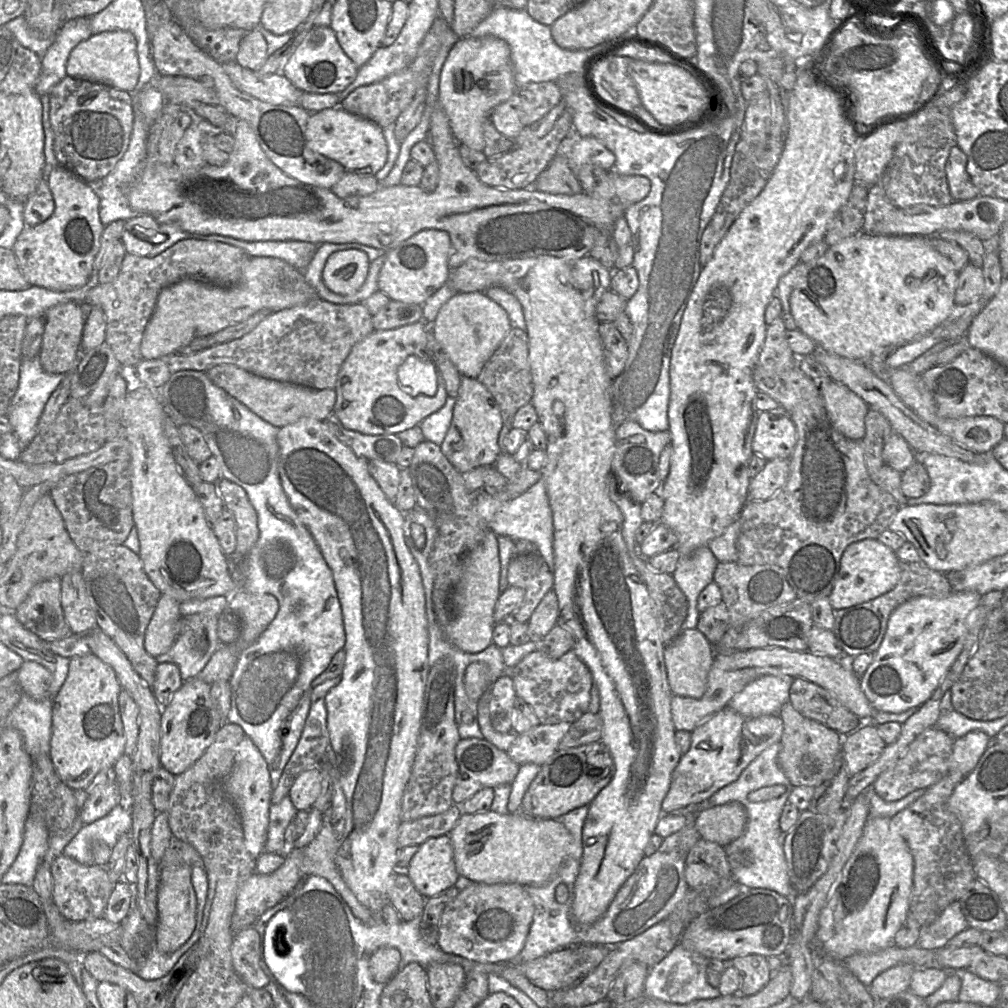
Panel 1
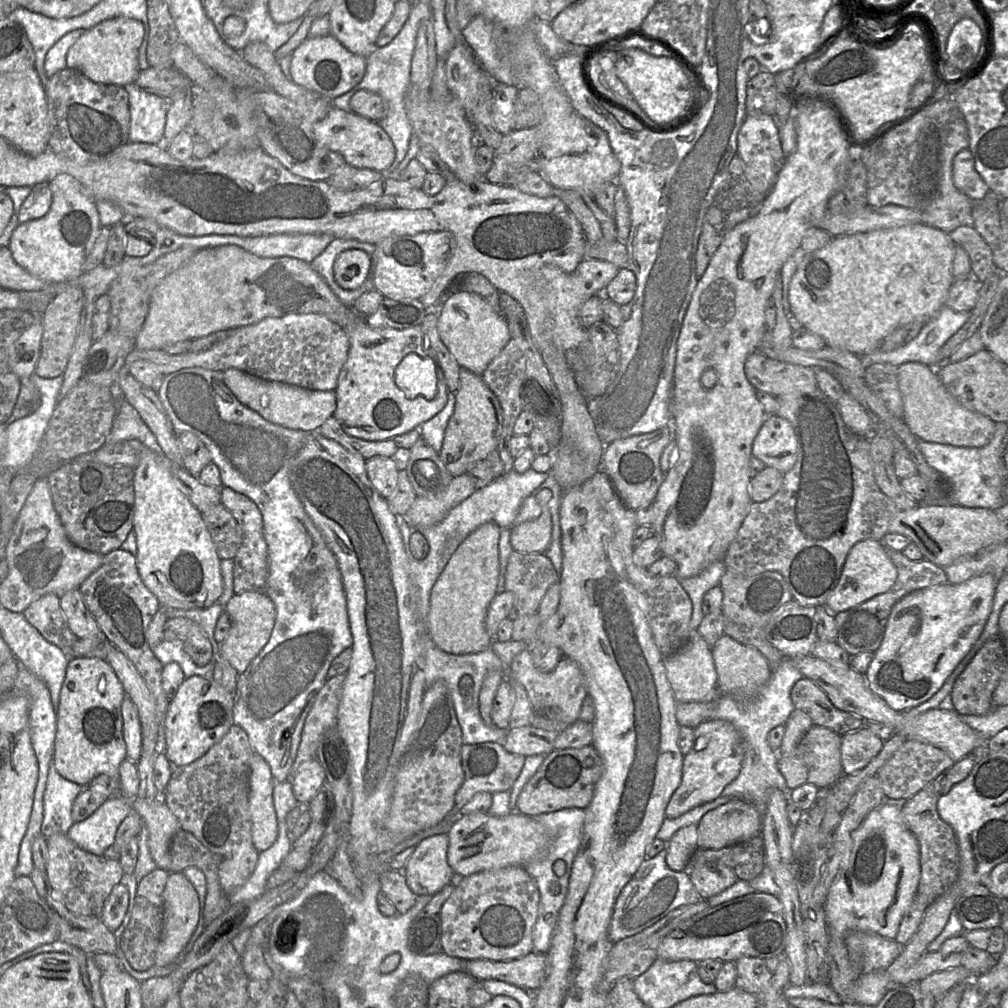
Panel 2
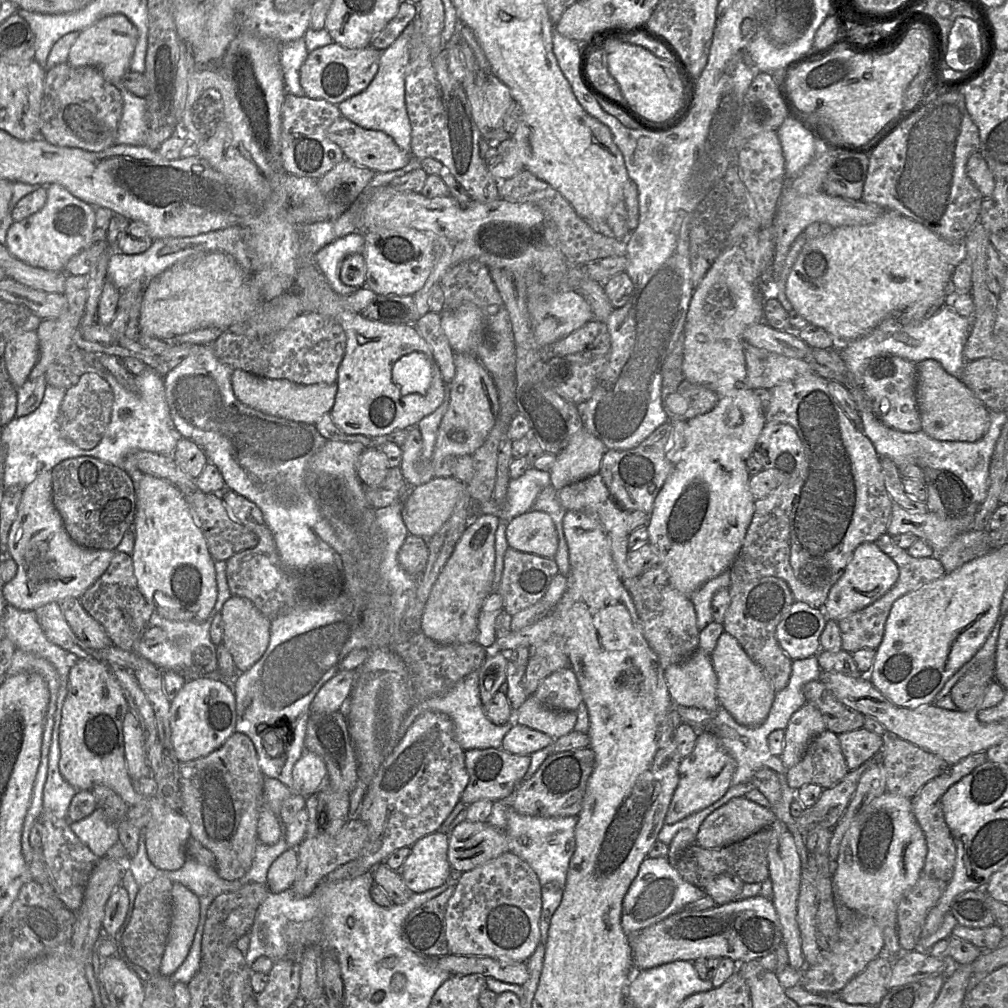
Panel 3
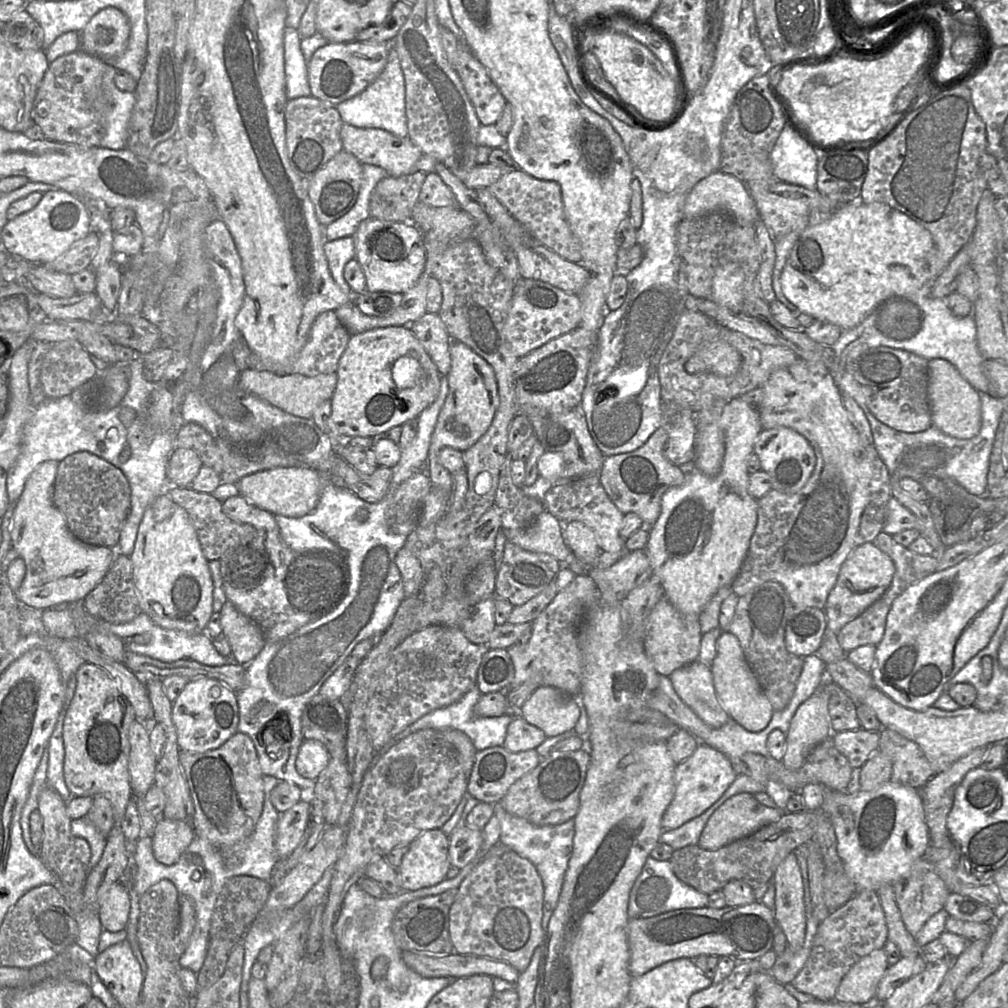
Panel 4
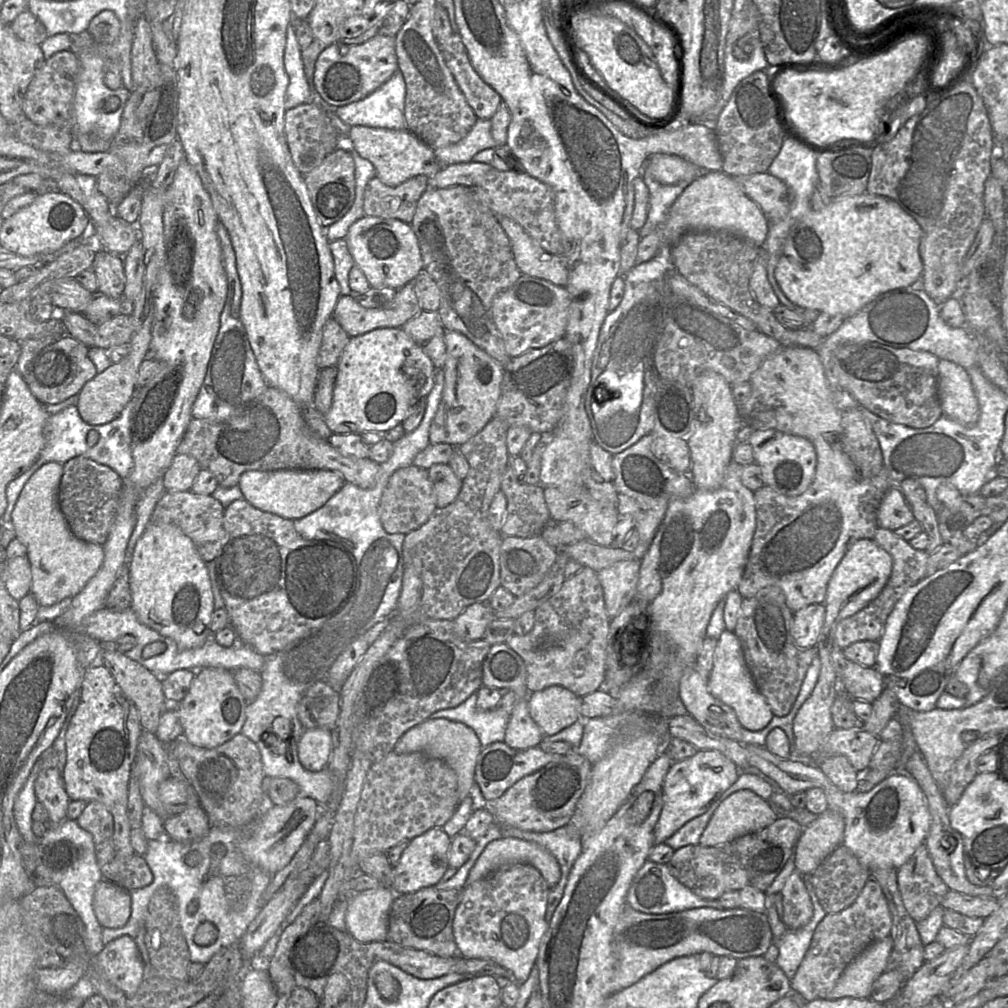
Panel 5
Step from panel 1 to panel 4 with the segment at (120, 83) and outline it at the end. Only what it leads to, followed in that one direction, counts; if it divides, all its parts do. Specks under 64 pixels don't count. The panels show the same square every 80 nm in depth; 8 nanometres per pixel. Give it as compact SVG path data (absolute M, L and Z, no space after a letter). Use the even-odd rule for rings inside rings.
M107 7L96 13L80 33L80 50L112 60L125 50L130 34L126 15L117 8Z

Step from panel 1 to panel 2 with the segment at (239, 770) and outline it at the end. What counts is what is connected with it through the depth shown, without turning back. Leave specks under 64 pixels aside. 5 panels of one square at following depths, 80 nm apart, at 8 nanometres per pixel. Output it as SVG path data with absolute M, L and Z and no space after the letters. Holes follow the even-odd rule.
M254 752L250 761L249 812L252 841L258 852L272 846L278 836L278 822L273 803L274 785L269 764Z

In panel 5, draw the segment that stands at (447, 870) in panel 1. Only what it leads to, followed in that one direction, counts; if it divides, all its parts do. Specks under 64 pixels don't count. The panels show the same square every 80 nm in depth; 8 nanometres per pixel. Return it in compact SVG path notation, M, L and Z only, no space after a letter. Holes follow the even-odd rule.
M434 827L423 834L414 837L396 866L394 866L392 890L395 894L415 892L424 887L435 886L449 868L448 857L452 838L442 827Z

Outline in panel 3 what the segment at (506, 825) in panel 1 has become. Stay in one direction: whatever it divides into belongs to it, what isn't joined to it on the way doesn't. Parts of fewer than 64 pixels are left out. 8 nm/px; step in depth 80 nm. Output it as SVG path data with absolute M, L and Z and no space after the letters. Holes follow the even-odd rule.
M464 820L449 834L448 861L452 869L469 871L508 851L505 830L486 822Z

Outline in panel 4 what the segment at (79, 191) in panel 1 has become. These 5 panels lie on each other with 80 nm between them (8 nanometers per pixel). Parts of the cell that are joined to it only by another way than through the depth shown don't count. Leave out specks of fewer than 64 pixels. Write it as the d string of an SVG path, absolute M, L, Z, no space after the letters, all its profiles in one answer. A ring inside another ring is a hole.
M53 189L44 193L32 210L5 224L1 231L1 247L14 258L50 264L90 231L90 218L82 201L66 191Z

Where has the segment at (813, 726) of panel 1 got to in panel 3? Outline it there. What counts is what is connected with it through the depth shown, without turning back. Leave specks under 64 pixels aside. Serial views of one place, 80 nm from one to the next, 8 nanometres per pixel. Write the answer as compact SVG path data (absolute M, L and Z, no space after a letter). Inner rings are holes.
M826 729L811 740L801 760L786 770L786 780L794 790L807 784L827 789L839 783L848 772L838 735Z

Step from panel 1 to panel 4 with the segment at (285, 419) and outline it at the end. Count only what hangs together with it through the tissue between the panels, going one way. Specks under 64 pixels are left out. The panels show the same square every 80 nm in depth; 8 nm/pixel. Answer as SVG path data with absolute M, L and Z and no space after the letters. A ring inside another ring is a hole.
M246 369L240 377L242 388L294 416L312 418L314 410L323 401L331 399L337 384L337 373L304 376L300 374L277 375L270 371Z

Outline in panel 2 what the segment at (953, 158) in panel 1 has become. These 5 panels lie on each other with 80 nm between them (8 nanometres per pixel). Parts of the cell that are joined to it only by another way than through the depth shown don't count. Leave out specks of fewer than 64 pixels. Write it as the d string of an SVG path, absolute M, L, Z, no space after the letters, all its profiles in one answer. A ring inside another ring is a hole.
M969 149L956 154L952 170L955 186L974 202L985 199L990 193L989 186L975 168L975 159Z

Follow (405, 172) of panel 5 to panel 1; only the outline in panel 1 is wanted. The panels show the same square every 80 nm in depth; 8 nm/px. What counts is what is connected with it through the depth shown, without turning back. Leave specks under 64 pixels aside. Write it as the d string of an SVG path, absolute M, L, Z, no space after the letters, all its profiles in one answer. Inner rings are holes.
M341 108L312 112L306 135L314 151L340 163L347 171L375 175L383 168L388 158L388 145L383 128Z

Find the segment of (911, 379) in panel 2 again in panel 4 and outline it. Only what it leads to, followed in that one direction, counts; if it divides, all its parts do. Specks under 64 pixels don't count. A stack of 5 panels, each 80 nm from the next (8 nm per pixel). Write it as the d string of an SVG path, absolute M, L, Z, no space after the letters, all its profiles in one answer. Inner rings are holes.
M940 358L929 360L927 394L932 426L959 439L971 439L978 435L982 425L979 393L947 360Z

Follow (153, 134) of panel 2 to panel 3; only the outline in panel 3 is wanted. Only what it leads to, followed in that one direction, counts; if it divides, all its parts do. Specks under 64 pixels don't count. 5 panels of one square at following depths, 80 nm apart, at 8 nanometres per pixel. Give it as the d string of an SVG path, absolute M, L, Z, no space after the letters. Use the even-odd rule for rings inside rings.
M121 83L113 85L120 90L123 99L115 145L144 146L148 131L146 100L130 93Z

